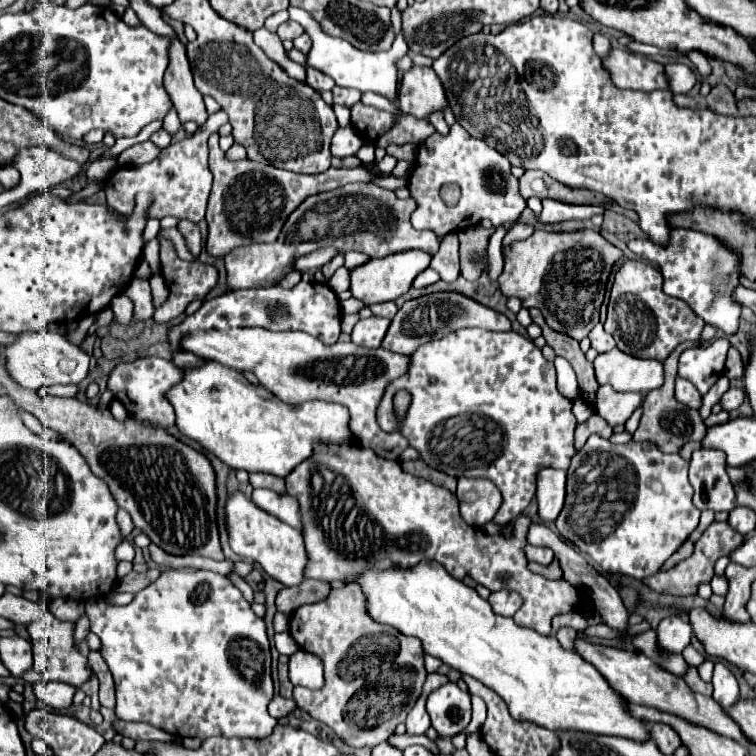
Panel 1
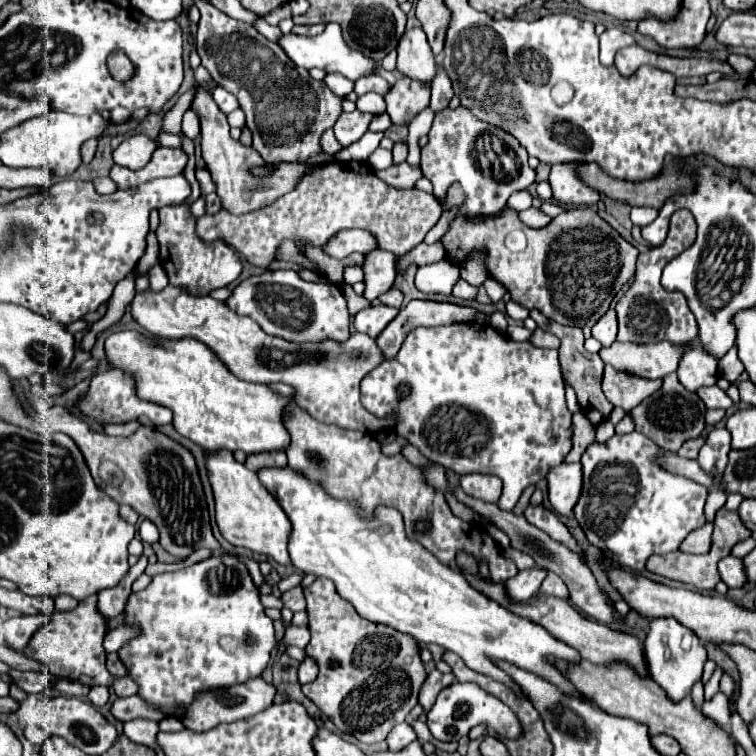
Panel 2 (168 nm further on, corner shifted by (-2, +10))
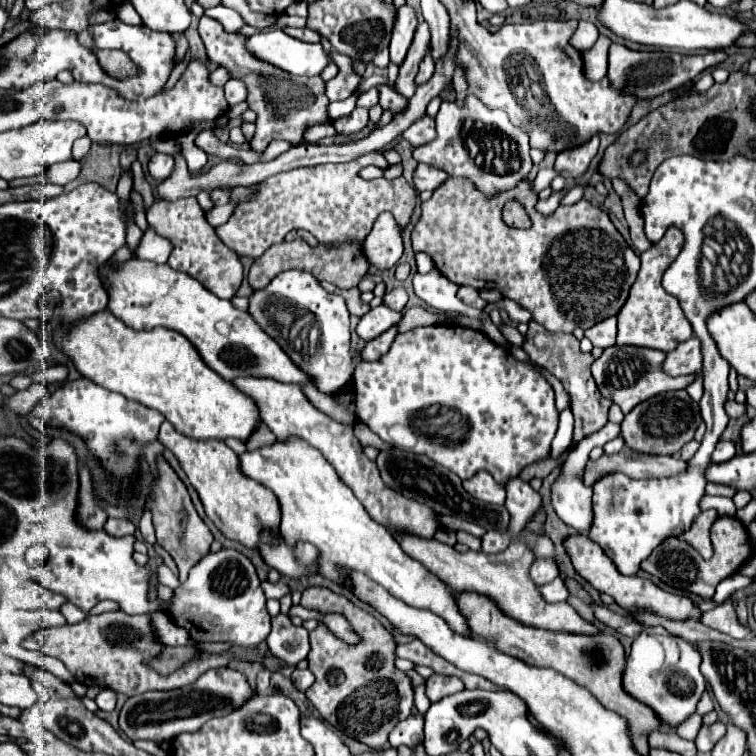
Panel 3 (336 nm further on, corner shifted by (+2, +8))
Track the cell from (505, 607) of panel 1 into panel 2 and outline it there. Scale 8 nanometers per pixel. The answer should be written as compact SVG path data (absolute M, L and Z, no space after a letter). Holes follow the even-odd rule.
M533 566L533 568L521 570L517 576L509 578L509 580L505 582L505 586L507 586L509 596L511 596L515 602L525 602L525 600L529 600L529 598L539 590L539 586L541 586L541 582L545 580L545 576L547 576L547 572L545 572L543 568Z

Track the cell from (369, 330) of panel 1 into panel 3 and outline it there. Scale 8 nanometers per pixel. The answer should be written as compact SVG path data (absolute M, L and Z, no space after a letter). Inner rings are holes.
M381 304L377 308L371 308L365 316L361 316L361 320L357 324L357 334L363 340L373 340L379 334L383 334L385 330L389 330L391 326L399 324L401 316L403 316L401 312L395 312L395 310L387 308L385 304Z

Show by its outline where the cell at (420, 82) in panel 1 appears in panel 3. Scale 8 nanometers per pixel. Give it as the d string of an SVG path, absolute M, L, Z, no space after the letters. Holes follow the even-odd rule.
M403 6L397 10L397 20L395 20L395 28L393 28L393 36L391 36L391 44L389 44L389 52L391 52L391 62L401 66L403 58L407 56L407 50L413 42L417 30L417 16L415 10L409 6Z

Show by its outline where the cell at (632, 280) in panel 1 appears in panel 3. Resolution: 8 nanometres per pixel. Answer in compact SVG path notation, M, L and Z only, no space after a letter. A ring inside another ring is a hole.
M671 226L671 230L667 230L667 234L659 242L655 242L647 252L641 254L641 270L629 290L627 302L617 314L619 320L617 346L641 346L671 352L679 342L685 342L693 336L693 328L687 322L679 306L679 300L675 296L669 296L661 286L663 272L679 256L681 248L683 248L683 232Z

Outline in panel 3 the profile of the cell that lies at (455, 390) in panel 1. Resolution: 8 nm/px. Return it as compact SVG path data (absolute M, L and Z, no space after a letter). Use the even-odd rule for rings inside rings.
M413 328L409 332L397 334L391 350L377 362L361 362L355 368L353 374L355 380L355 392L357 392L357 416L359 420L363 420L363 424L367 424L375 434L379 434L381 440L393 444L393 438L389 436L389 430L393 426L407 426L411 428L411 432L415 434L415 446L413 452L415 454L425 454L429 456L433 462L441 464L443 468L451 470L453 474L457 474L461 480L473 478L479 470L487 470L501 486L505 486L511 478L519 476L519 472L539 460L545 460L551 456L551 440L555 436L557 430L557 420L559 420L559 412L555 408L555 394L551 384L547 382L547 378L539 372L539 366L525 360L515 360L509 352L503 352L501 346L497 346L491 338L487 338L483 332L473 330L473 328Z

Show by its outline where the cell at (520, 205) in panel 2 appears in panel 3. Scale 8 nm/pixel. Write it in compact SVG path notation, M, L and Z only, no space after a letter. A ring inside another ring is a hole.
M549 168L549 170L541 170L541 174L537 174L537 178L531 182L531 190L535 192L541 192L543 188L549 186L549 182L555 178L555 170Z

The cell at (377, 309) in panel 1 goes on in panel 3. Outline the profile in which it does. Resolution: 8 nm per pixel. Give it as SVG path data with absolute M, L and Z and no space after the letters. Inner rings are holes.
M397 286L397 288L393 288L391 292L387 292L387 294L383 296L383 304L389 306L391 310L401 312L401 310L405 308L405 304L407 304L407 292L403 290L403 286Z

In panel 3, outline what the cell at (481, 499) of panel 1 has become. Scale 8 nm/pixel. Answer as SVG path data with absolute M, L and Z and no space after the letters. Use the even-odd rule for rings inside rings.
M479 472L479 474L475 474L475 478L465 480L463 488L469 494L475 494L475 498L479 498L483 502L491 502L491 504L505 502L505 488L499 486L487 472Z

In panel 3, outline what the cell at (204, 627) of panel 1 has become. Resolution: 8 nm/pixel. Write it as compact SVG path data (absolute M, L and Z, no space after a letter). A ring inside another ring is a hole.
M237 550L207 554L189 572L187 582L173 590L171 600L159 600L159 608L189 632L193 642L229 642L231 646L255 648L269 636L271 616L265 608L265 594L257 572L247 556Z

